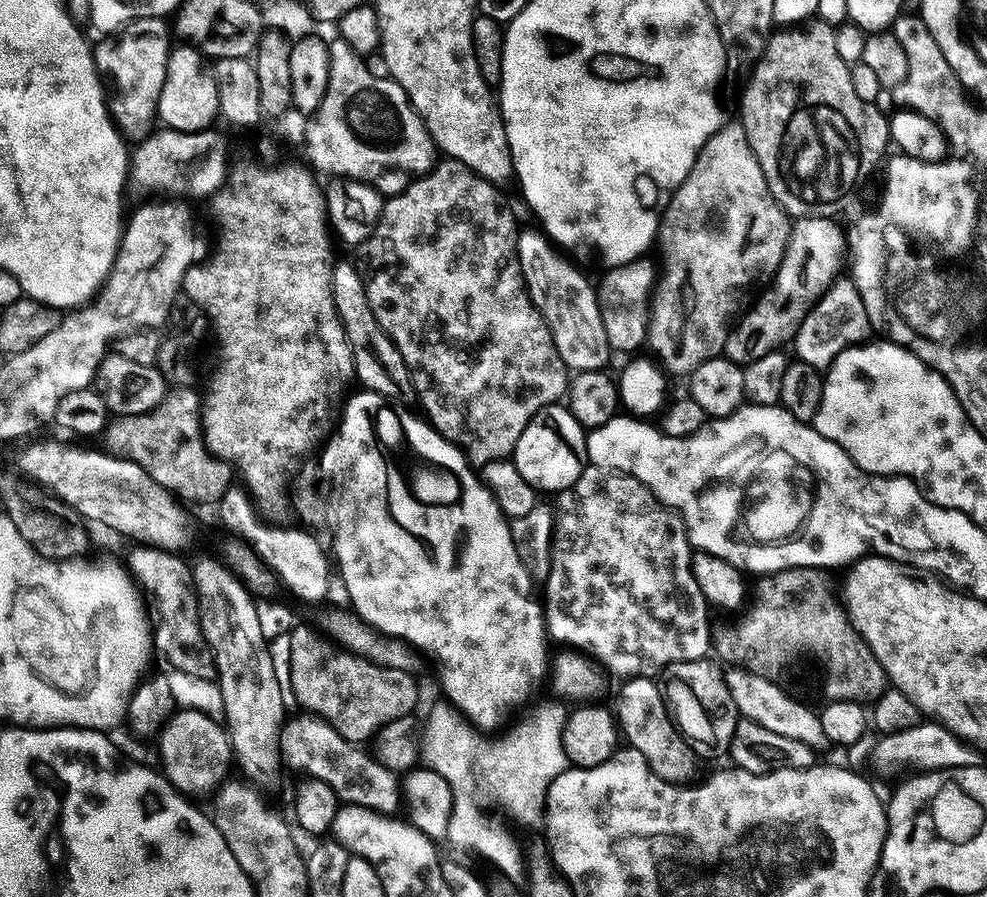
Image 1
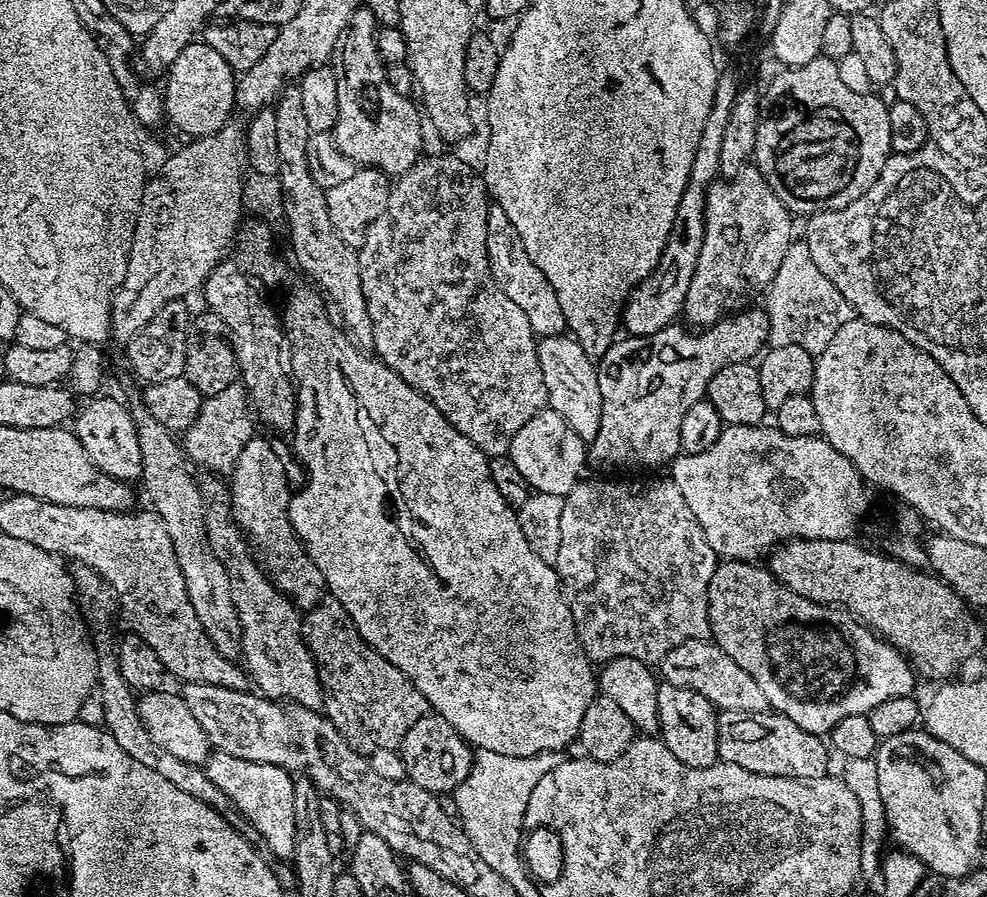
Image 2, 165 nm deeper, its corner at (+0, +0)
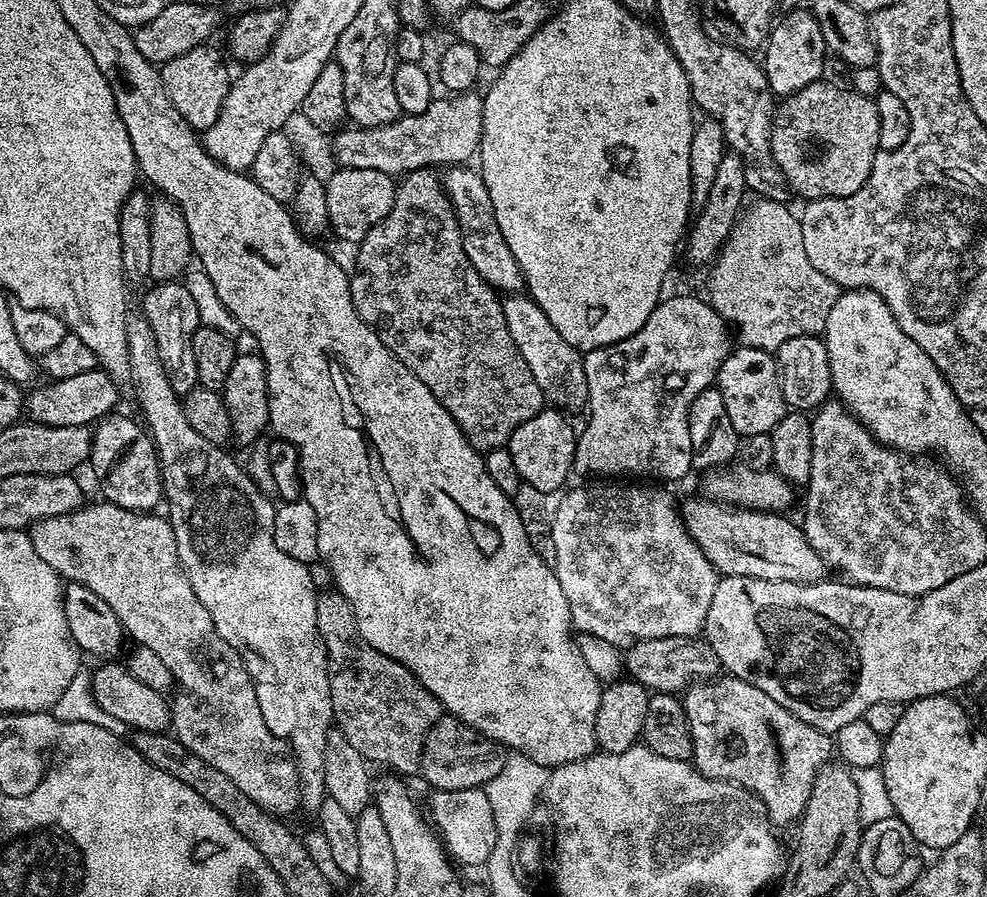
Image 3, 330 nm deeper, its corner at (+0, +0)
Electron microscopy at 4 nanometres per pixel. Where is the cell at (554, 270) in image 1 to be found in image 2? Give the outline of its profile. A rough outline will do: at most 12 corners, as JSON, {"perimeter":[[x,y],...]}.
{"perimeter":[[488,206],[497,286],[537,337],[565,335],[562,306],[502,206]]}

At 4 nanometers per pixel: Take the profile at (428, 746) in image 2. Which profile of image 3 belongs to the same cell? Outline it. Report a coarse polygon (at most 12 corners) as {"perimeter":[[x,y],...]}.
{"perimeter":[[444,714],[419,773],[437,792],[483,789],[505,749]]}

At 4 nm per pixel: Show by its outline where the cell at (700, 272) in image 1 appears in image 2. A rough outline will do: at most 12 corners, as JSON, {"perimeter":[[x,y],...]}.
{"perimeter":[[755,166],[706,194],[683,319],[717,324],[771,284],[793,213]]}

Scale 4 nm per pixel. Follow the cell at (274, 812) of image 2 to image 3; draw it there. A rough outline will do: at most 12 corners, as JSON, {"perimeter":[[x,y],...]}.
{"perimeter":[[85,503],[38,558],[209,704],[174,735],[274,817],[296,763],[163,515]]}

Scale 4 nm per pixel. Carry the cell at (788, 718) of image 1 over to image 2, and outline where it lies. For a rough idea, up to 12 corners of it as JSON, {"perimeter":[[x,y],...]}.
{"perimeter":[[687,640],[658,665],[663,683],[720,712],[769,711],[758,682],[715,642]]}

